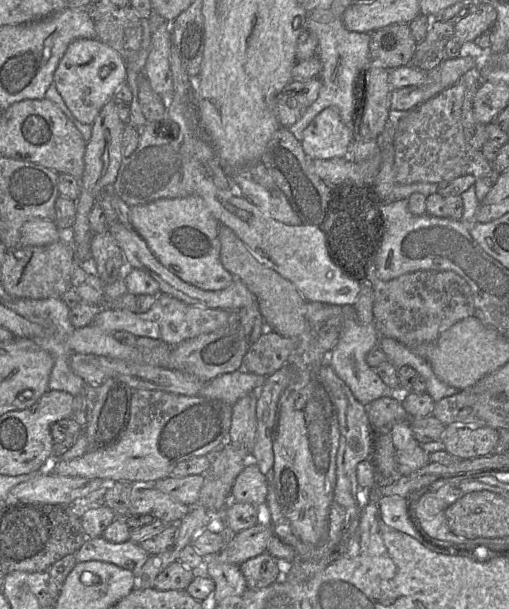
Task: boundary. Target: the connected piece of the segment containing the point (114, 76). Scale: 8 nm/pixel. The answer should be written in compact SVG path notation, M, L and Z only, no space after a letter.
M81 38L68 45L54 72L52 83L73 117L83 124L92 125L102 107L126 83L126 78L126 62L116 50L97 38Z

